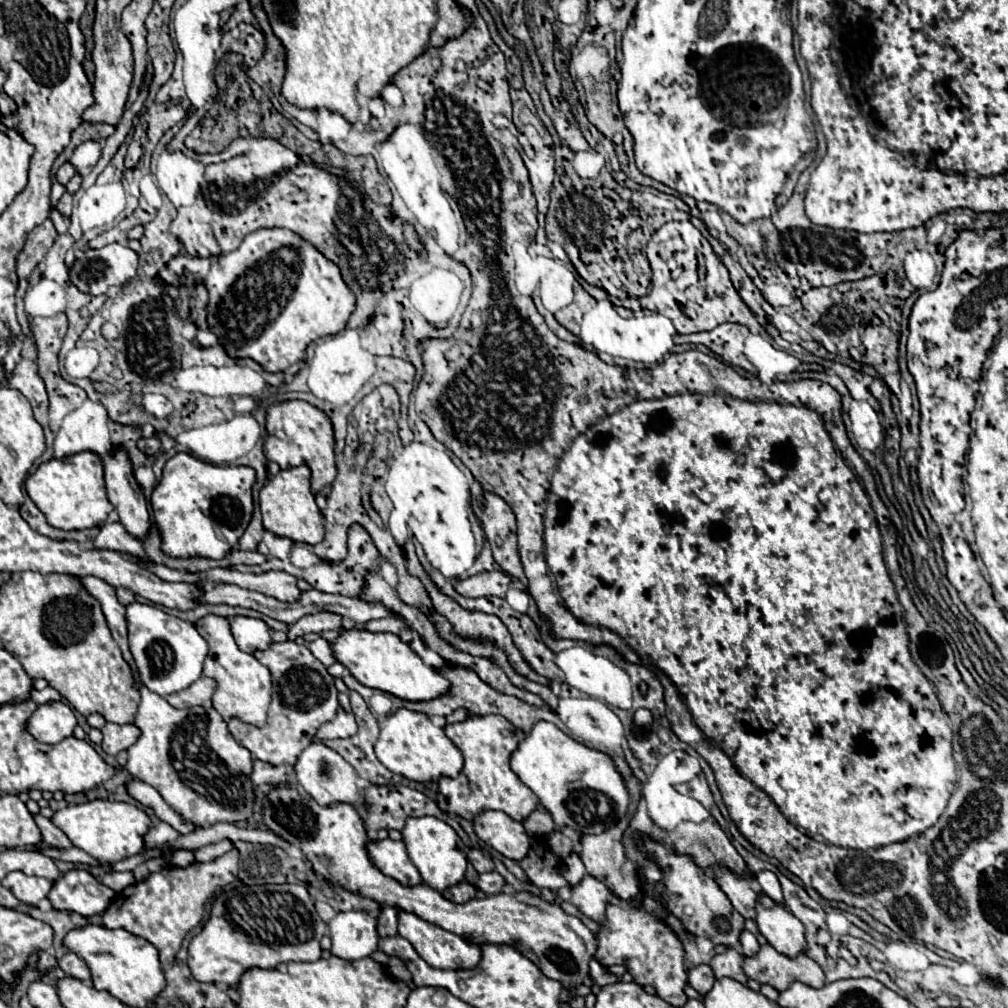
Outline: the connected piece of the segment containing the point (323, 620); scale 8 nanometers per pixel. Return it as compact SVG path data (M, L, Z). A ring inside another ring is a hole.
M319 611L315 615L305 615L297 623L293 623L287 629L287 635L289 635L289 641L295 641L297 637L303 637L311 631L323 633L327 629L341 629L341 617L335 613L329 613L329 611Z

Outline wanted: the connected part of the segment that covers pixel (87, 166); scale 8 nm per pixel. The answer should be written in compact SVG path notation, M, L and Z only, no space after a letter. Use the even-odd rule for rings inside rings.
M95 141L81 143L71 157L71 165L75 167L75 171L81 177L87 177L91 173L91 169L95 167L95 163L99 161L99 155L101 155L101 145L99 143L95 143Z

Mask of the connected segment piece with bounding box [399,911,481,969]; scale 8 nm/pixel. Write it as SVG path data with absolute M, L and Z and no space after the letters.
M399 911L399 935L403 939L407 939L415 951L431 965L431 967L439 967L439 969L471 969L477 967L481 961L481 949L477 945L467 943L465 939L461 939L455 933L449 933L421 917L417 917L415 913L407 913L407 911Z

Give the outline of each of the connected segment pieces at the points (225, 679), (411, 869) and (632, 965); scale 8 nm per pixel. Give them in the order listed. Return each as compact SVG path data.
M205 615L195 623L199 635L209 643L209 655L203 665L203 675L215 679L213 709L223 715L225 721L241 719L247 725L263 727L267 723L267 711L271 705L271 673L253 655L243 653L229 631L229 621L217 615Z
M391 839L369 841L367 851L381 873L393 877L405 887L415 887L421 883L421 875L417 867L411 863L403 841L391 841Z
M613 899L607 909L607 921L597 935L599 949L595 959L601 965L627 965L629 973L639 985L653 985L661 999L675 1007L687 1001L683 987L687 979L687 965L683 963L683 945L677 935L655 915L647 913L639 903Z

